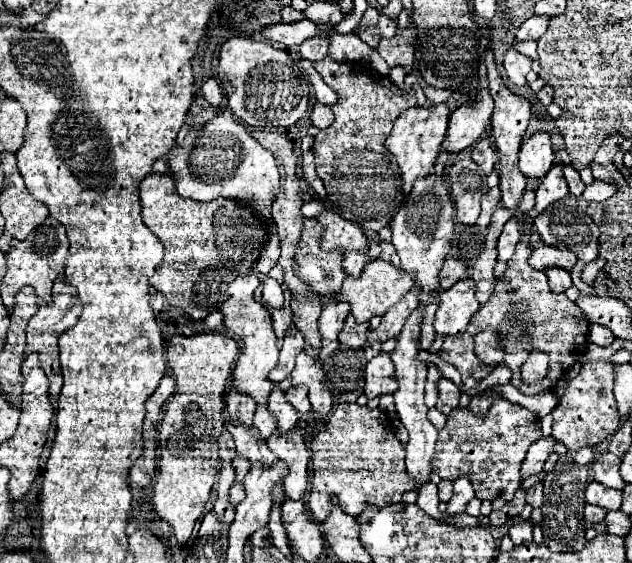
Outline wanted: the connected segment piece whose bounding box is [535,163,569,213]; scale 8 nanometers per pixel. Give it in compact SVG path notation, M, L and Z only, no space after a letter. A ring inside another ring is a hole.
M561 163L553 165L551 171L547 173L547 177L541 179L535 195L537 195L537 199L535 199L535 211L537 213L543 213L551 203L555 203L561 197L569 195L567 181L565 181L565 177L561 173Z

